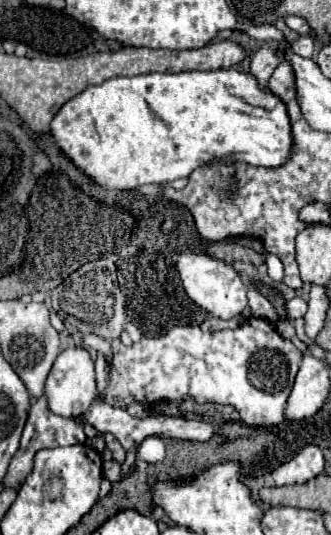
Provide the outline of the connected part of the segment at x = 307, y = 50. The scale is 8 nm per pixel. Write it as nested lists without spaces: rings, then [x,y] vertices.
[[[303,35],[303,37],[299,37],[297,41],[293,41],[291,47],[293,47],[293,51],[295,51],[297,55],[301,55],[301,57],[311,57],[311,55],[313,55],[313,39],[311,39],[309,35]]]

